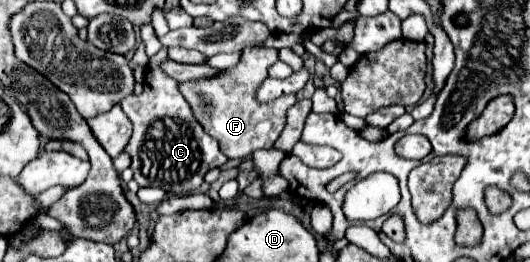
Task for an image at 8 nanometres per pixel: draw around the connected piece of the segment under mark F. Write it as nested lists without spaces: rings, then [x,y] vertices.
[[[248,47],[248,51],[242,51],[242,61],[234,69],[226,69],[222,71],[222,75],[212,79],[188,81],[180,87],[196,119],[202,123],[208,135],[220,141],[222,153],[230,159],[244,159],[252,155],[256,149],[270,149],[286,125],[286,111],[296,103],[294,95],[286,95],[264,105],[258,103],[254,97],[258,85],[268,77],[268,67],[276,59],[276,49]]]

